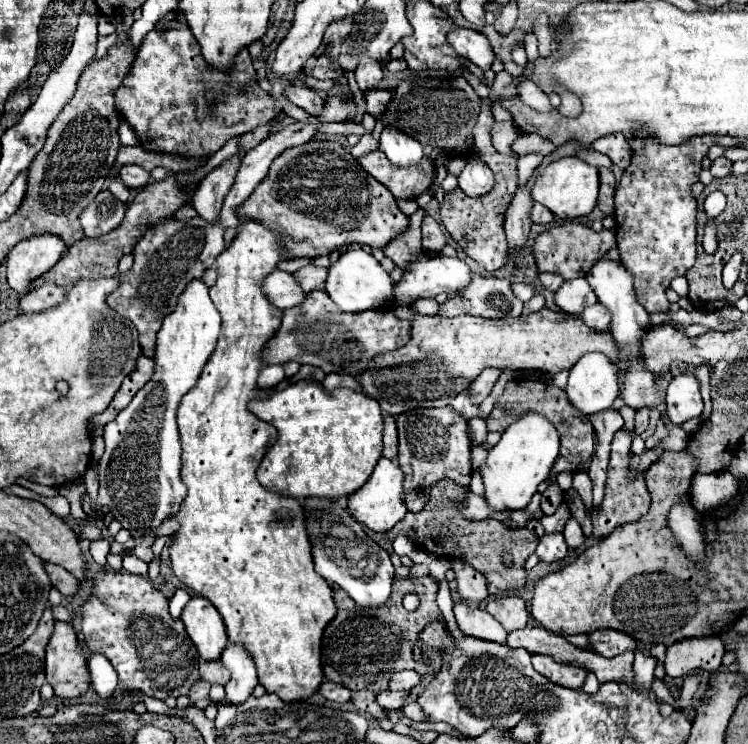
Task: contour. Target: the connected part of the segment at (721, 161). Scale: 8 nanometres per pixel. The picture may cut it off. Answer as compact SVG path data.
M718 157L718 159L712 163L712 167L710 167L710 173L712 173L714 177L726 177L730 167L732 167L732 163L730 163L726 157Z

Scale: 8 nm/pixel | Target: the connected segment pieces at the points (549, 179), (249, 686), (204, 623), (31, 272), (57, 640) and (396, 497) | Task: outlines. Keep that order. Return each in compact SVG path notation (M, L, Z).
M564 157L550 161L550 165L546 165L546 169L536 177L536 183L532 185L532 197L536 203L546 205L556 217L574 219L588 215L596 207L598 187L598 169L594 165L588 165L578 157Z
M228 643L220 659L226 665L226 669L230 669L232 673L232 679L224 685L226 701L230 705L242 705L252 695L254 687L258 685L256 665L244 647L234 643Z
M192 595L180 619L184 621L186 631L194 641L200 657L206 661L216 661L228 643L226 627L216 607L208 599Z
M36 235L20 241L6 257L8 285L24 295L32 279L42 277L50 271L66 251L64 243L56 235Z
M60 621L46 649L46 679L62 699L84 695L92 681L74 629Z
M382 457L370 475L370 479L348 497L348 511L358 519L362 525L366 525L370 531L376 533L386 533L390 531L404 515L406 515L406 505L404 505L404 489L402 489L404 473L398 467L398 461L390 461Z

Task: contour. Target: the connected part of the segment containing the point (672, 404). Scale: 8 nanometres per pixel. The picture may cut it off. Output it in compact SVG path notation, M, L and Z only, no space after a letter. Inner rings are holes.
M678 375L672 379L668 393L666 393L666 413L668 419L676 425L682 425L688 419L702 415L702 397L700 385L692 375Z

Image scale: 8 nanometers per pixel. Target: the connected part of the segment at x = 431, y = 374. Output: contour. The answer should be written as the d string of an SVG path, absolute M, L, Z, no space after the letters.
M540 309L530 317L518 319L482 319L474 315L450 319L416 313L410 343L376 357L358 381L366 395L380 403L384 413L400 415L418 407L446 407L466 383L472 383L488 367L500 371L538 369L556 375L564 369L572 369L576 361L590 351L606 353L622 373L622 357L618 357L618 345L614 345L610 329L608 333L596 333L596 329L584 325L580 317L560 311Z

